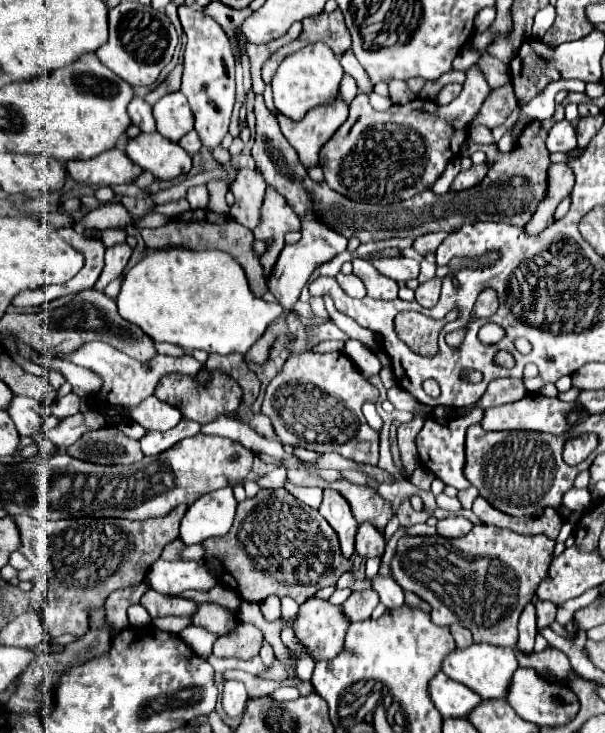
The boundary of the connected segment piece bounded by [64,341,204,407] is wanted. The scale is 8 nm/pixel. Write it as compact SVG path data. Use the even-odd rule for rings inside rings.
M86 343L82 345L78 351L74 351L72 355L66 355L64 359L72 361L74 365L82 365L88 367L92 371L96 371L104 385L102 389L96 393L96 397L92 399L92 403L96 407L100 407L100 403L110 403L110 405L122 405L122 407L134 407L138 405L144 397L150 397L154 393L154 387L158 385L158 381L164 375L170 373L184 373L184 375L196 375L200 369L204 369L202 363L198 363L192 355L182 355L182 357L166 357L166 355L156 355L152 361L148 363L140 363L124 353L120 353L118 349L114 349L112 345L106 343Z

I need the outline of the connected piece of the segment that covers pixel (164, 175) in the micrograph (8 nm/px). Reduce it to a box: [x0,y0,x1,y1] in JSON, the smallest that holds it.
[126,131,192,179]

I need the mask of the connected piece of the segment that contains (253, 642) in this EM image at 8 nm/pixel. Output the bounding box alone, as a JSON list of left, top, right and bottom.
[214,625,262,659]

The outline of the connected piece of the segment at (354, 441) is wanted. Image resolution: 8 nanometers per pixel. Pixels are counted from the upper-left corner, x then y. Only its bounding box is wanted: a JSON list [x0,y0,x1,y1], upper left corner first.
[262,351,378,465]

